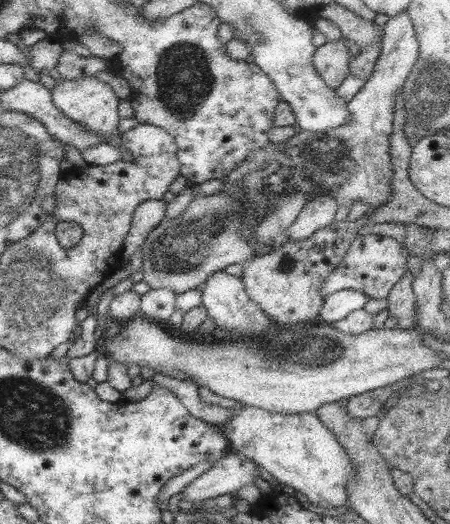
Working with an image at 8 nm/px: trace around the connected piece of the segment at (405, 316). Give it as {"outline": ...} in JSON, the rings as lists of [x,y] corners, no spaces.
{"outline":[[[407,272],[387,297],[389,317],[398,321],[398,329],[417,327],[414,323],[414,305],[417,305],[416,294],[413,292],[414,281],[415,278]]]}

